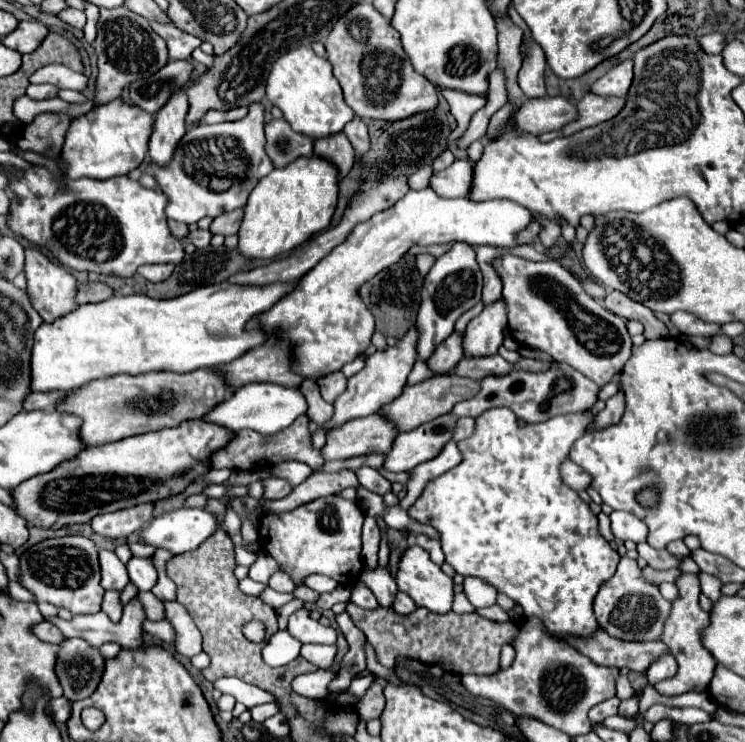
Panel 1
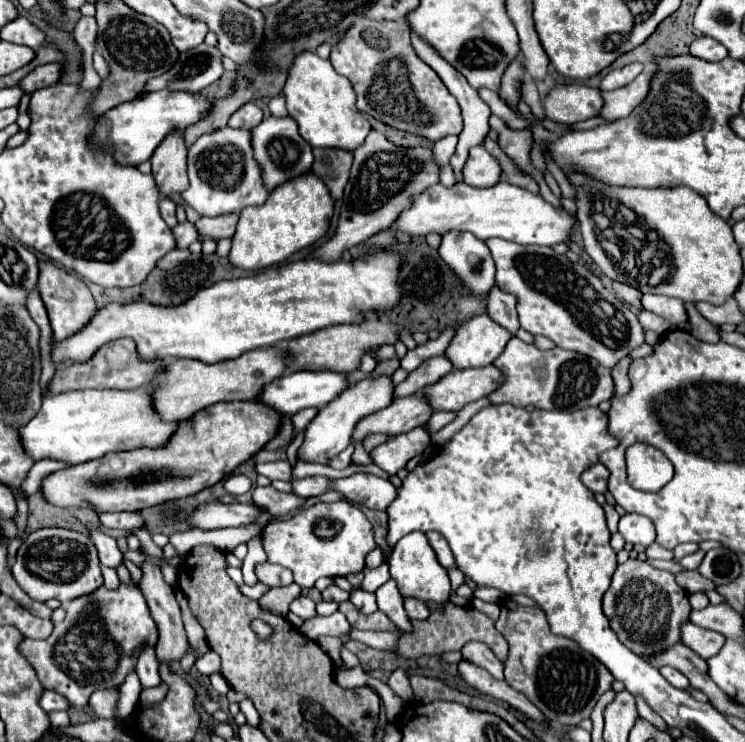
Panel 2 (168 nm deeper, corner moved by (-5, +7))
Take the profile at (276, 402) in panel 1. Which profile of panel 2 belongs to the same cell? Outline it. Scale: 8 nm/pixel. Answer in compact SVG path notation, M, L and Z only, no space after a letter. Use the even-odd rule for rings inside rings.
M293 372L293 374L283 374L271 386L263 390L259 396L261 402L267 406L279 410L285 416L293 416L303 408L323 408L331 400L335 400L343 390L349 388L349 378L343 372Z

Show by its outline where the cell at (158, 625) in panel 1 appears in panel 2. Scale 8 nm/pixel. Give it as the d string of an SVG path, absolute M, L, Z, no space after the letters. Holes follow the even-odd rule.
M121 582L115 590L107 590L105 586L101 586L99 590L95 590L95 594L85 594L83 598L71 600L65 606L65 612L65 620L53 628L49 638L39 642L33 642L29 638L21 640L19 654L23 654L23 658L27 658L27 662L35 668L43 688L63 694L63 698L67 698L69 706L73 708L87 708L89 696L95 690L115 688L125 682L127 674L135 670L135 658L139 658L139 650L143 650L143 646L157 644L157 624L151 618L147 602L135 582Z

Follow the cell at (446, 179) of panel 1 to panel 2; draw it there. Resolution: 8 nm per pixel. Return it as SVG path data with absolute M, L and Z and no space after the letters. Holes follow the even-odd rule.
M475 146L469 152L469 158L463 170L465 184L475 186L475 188L489 188L501 180L501 174L503 170L499 162L483 146Z

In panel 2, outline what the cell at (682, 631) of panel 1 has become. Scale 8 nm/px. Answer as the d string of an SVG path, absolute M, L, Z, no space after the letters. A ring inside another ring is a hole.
M685 622L683 632L681 632L681 642L689 646L691 650L695 650L701 658L709 658L721 650L721 646L725 644L725 636L713 630L699 628L691 622Z

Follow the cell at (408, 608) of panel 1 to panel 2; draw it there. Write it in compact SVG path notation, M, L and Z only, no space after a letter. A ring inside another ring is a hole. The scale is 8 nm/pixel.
M405 598L405 610L411 620L427 620L431 614L429 608L425 606L425 602L415 600L415 598Z

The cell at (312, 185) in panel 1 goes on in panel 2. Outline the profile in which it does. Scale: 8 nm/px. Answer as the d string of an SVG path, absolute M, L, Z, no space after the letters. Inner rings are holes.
M311 172L277 186L263 206L245 208L239 216L237 232L233 234L233 246L229 252L229 262L243 270L265 270L273 264L285 262L295 252L313 246L323 238L331 226L333 198L327 186Z

